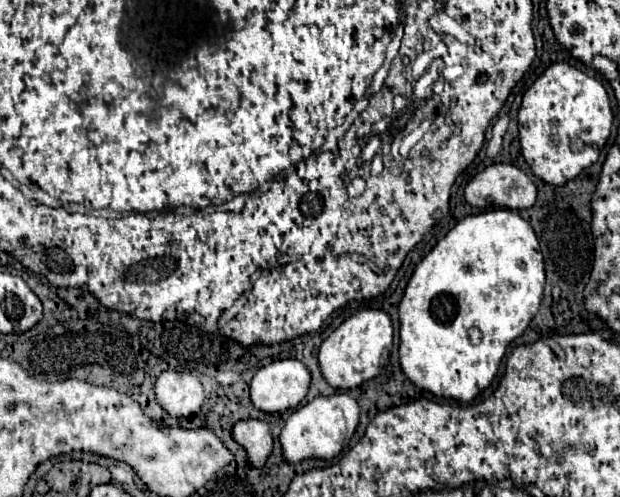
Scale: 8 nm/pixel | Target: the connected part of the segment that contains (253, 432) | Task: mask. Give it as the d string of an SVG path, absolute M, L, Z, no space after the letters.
M246 419L238 421L232 429L232 437L246 449L248 461L254 467L262 467L272 453L272 429L266 421L260 419Z

